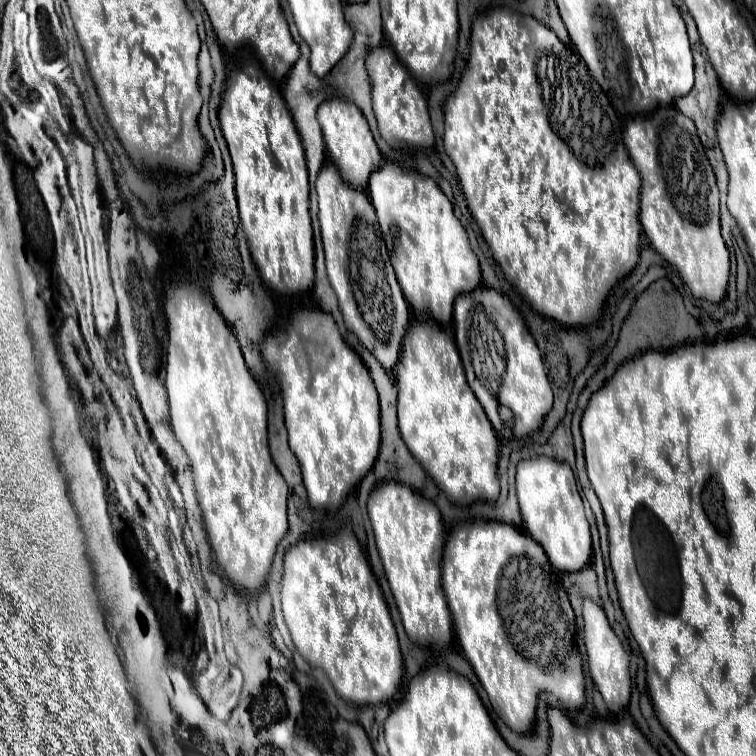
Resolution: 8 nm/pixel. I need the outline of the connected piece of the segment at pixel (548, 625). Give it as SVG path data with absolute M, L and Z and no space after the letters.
M477 519L459 525L451 531L445 545L443 589L461 649L485 687L499 719L503 719L511 729L527 733L535 721L537 695L541 691L555 691L559 701L563 701L569 709L583 707L585 683L581 655L575 643L575 615L561 585L561 573L551 567L539 543L517 531L513 525L499 521Z

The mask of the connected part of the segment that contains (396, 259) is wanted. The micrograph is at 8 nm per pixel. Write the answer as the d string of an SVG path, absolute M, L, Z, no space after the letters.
M383 161L377 171L371 173L367 185L369 199L377 211L377 219L381 225L383 239L387 243L387 251L391 257L391 265L395 267L399 285L403 289L405 299L417 313L429 313L437 323L445 325L453 317L453 301L461 293L473 291L481 283L479 261L469 245L467 231L461 227L459 219L453 213L453 205L447 195L437 187L431 177L423 177L419 171L407 171L399 163Z

